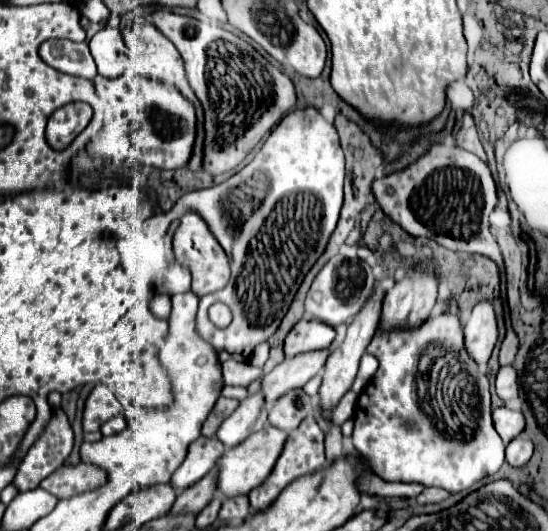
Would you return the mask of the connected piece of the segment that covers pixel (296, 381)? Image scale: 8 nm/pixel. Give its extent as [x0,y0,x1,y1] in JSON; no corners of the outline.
[263,347,331,405]

